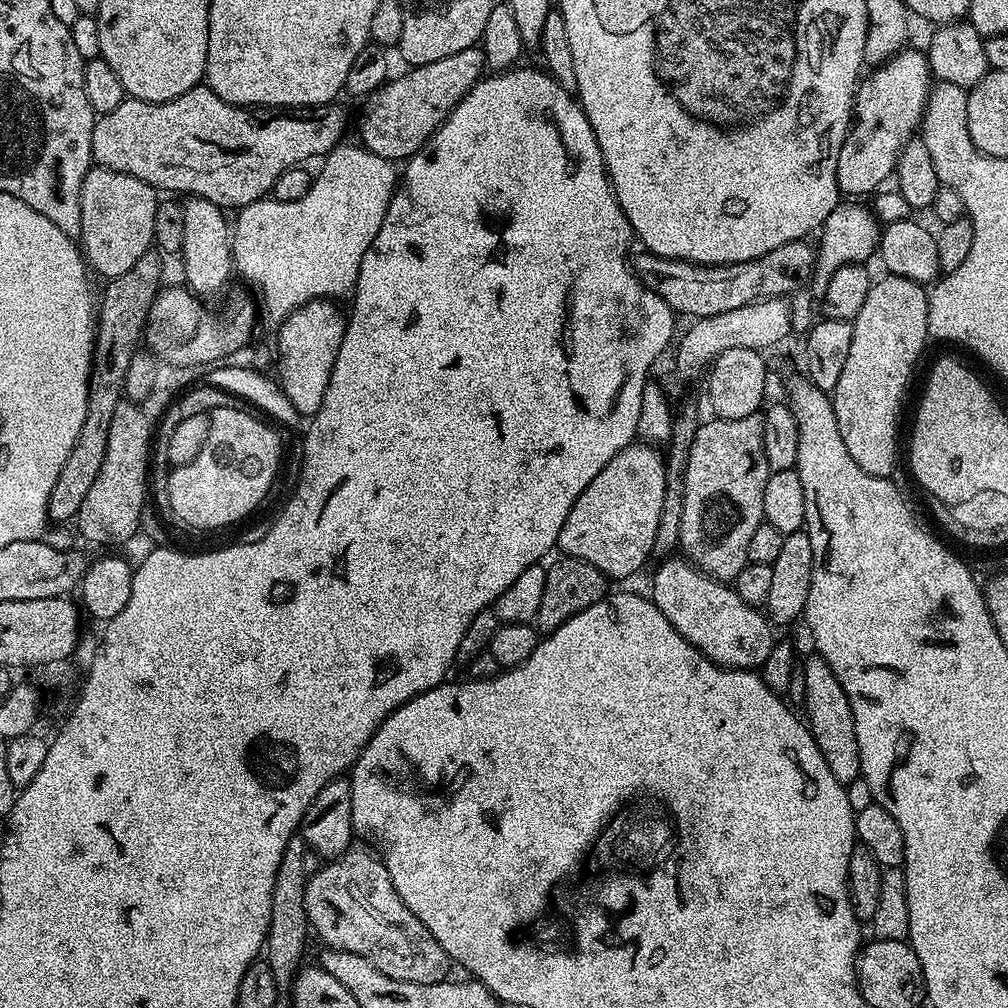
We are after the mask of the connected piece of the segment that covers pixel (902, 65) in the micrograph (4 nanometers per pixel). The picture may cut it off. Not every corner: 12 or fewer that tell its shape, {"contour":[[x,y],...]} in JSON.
{"contour":[[923,51],[861,79],[838,154],[848,198],[875,193],[921,131]]}

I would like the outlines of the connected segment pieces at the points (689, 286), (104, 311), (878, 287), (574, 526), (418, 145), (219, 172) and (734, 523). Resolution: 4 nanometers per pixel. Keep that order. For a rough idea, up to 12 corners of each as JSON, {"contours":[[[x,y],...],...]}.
{"contours":[[[807,239],[692,264],[644,250],[638,279],[681,317],[788,298],[816,268]],[[161,253],[98,300],[86,422],[51,490],[75,519],[98,476],[127,368],[161,291]],[[891,274],[852,321],[830,393],[850,458],[896,468],[929,339],[925,285]],[[633,442],[578,494],[563,555],[634,575],[661,535],[665,453]],[[477,46],[409,67],[363,101],[359,143],[423,148],[485,75]],[[204,82],[97,119],[92,158],[239,210],[327,156],[333,102],[252,111]],[[708,418],[686,465],[680,548],[735,581],[764,523],[763,419]]]}

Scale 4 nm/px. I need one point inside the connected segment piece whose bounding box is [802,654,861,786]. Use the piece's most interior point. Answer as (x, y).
(830, 720)

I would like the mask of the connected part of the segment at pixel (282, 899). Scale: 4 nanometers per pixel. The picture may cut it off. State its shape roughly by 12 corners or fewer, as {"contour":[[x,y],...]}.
{"contour":[[286,842],[274,882],[266,962],[288,990],[310,937],[310,849]]}

